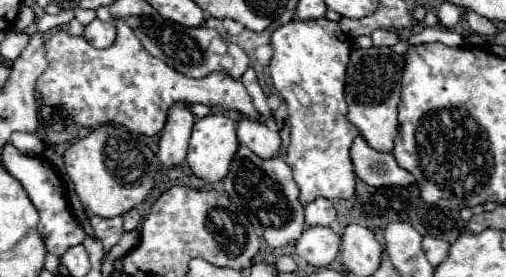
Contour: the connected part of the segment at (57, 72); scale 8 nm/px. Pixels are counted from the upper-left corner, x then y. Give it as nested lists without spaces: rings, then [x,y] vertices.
[[[115,21],[117,41],[107,49],[95,49],[85,37],[69,37],[67,31],[57,31],[45,41],[49,67],[37,79],[37,91],[43,105],[61,107],[79,127],[97,127],[103,123],[123,125],[131,133],[157,135],[167,121],[167,109],[175,101],[205,103],[211,107],[235,109],[247,117],[257,117],[251,97],[241,81],[227,73],[211,73],[201,79],[187,77],[161,59],[149,55],[135,33],[123,21]]]

